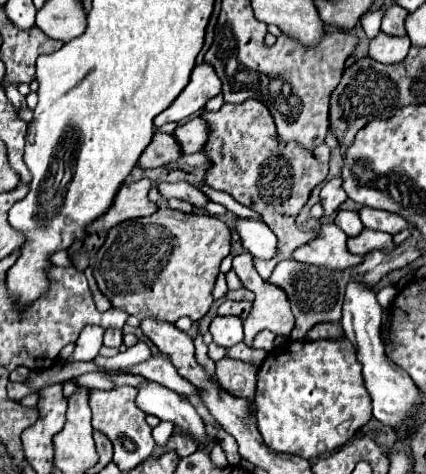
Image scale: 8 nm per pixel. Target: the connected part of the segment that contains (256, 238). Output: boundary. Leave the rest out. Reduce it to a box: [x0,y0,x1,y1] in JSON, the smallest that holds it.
[235,217,277,259]

